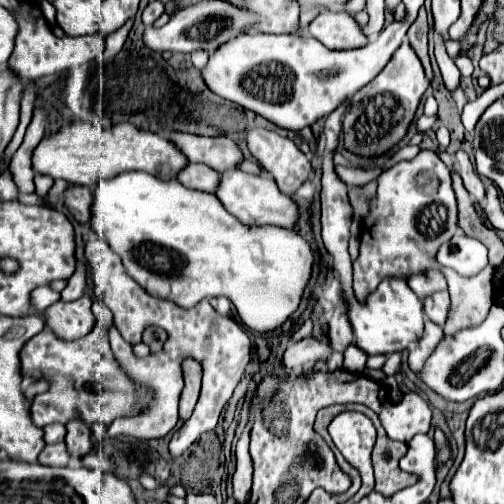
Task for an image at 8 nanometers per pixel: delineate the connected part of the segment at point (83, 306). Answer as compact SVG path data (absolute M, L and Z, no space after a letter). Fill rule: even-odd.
M82 296L74 302L56 302L44 310L46 324L60 340L78 340L92 332L96 326L96 318L90 310L92 298Z

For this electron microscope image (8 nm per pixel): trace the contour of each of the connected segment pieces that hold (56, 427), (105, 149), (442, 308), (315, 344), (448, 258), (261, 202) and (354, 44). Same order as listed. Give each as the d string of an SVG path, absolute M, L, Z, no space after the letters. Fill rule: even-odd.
M48 424L48 426L44 426L44 436L46 436L46 444L62 442L66 438L66 426L64 424Z
M90 122L66 124L58 132L44 136L32 156L32 168L36 172L48 174L54 180L62 178L88 188L94 188L100 180L110 180L132 170L144 170L158 178L170 180L176 178L186 166L188 158L172 140L162 138L154 132L138 130L130 122L120 122L110 130L96 128Z
M448 292L432 294L432 298L424 300L424 312L426 316L436 322L438 326L444 326L448 320L448 310L450 310L450 296Z
M310 336L300 342L294 342L292 346L286 348L284 352L284 366L290 368L302 368L308 364L324 362L328 370L342 368L342 354L332 350L328 344L322 344L318 338Z
M458 232L450 242L440 246L436 260L460 276L476 276L488 266L488 248L476 238Z
M226 170L220 174L220 186L216 190L216 196L220 202L224 202L224 208L232 212L242 224L246 226L280 226L280 228L296 228L300 220L300 208L298 204L282 194L276 186L276 180L268 174L246 174L242 170Z
M322 12L312 20L308 30L332 50L362 48L368 44L368 36L348 12Z

